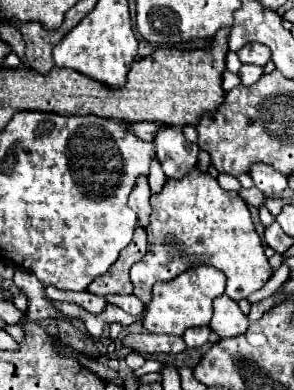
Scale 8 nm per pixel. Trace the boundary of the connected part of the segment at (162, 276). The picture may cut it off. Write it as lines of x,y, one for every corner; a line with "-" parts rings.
193,168
181,180
167,180
161,194
151,198
151,208
151,222
145,228
149,236
147,254
131,268
133,294
143,304
149,304
155,282
171,280
199,264
211,264
227,276
225,294
235,302
261,290
273,276
247,204
237,192
221,190
217,180
207,172

